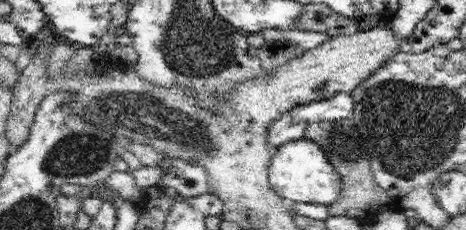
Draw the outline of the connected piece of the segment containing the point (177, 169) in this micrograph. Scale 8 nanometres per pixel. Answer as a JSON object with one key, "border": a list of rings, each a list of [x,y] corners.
{"border":[[[164,156],[159,166],[164,170],[159,187],[172,190],[180,197],[188,199],[202,197],[204,193],[212,193],[208,186],[206,170],[196,162]]]}

